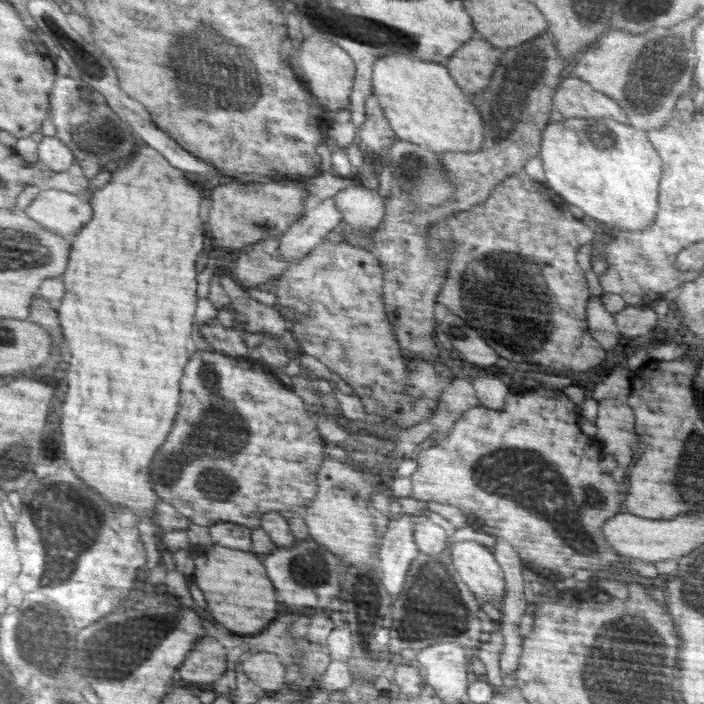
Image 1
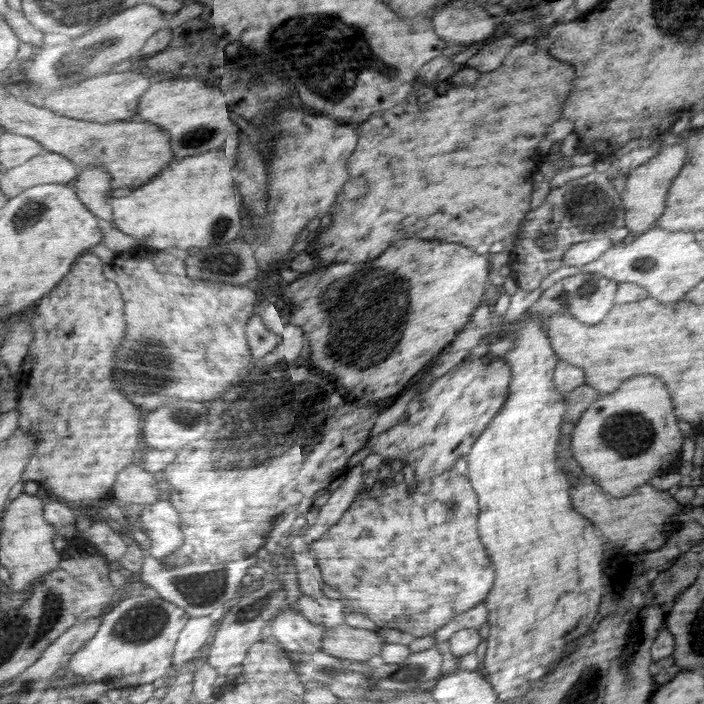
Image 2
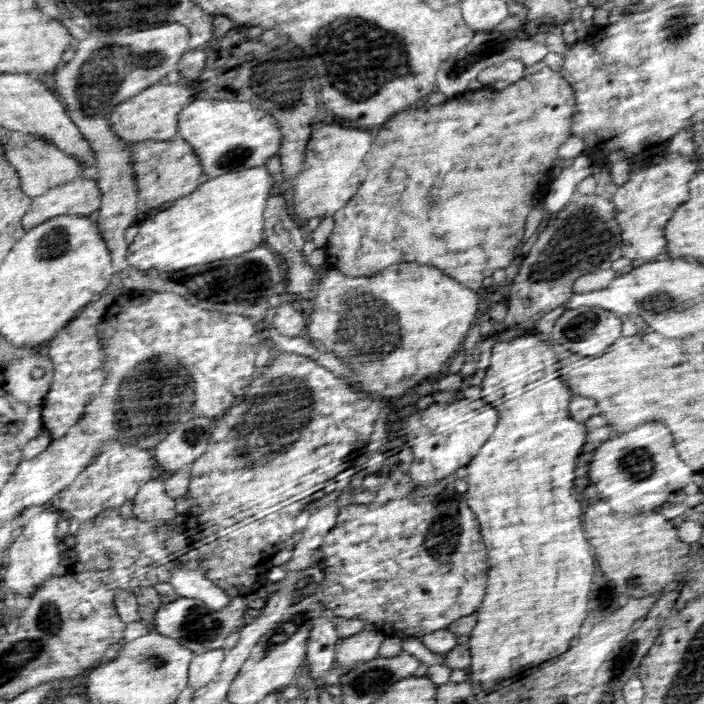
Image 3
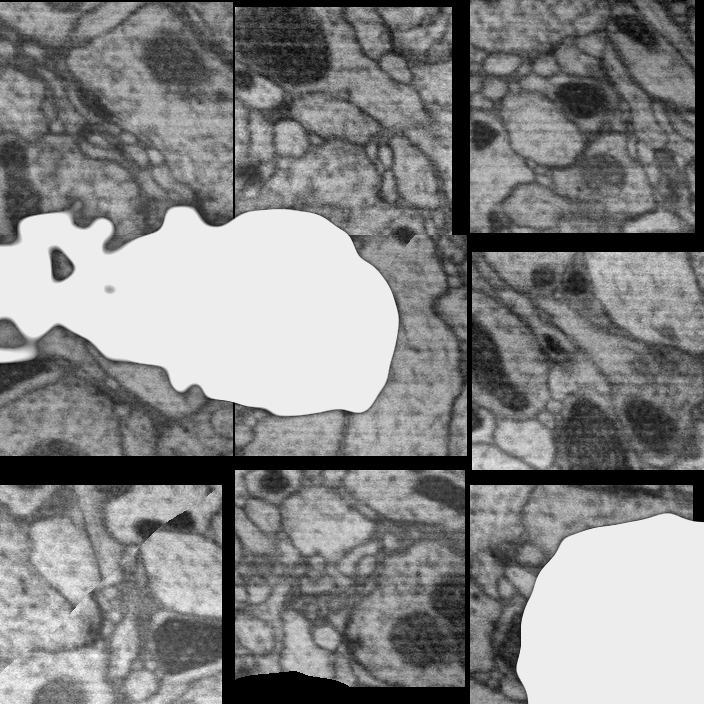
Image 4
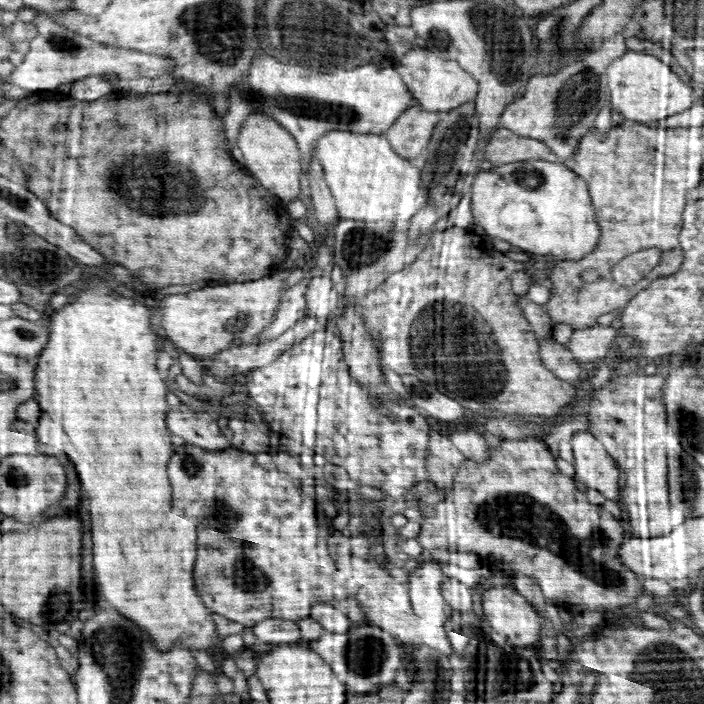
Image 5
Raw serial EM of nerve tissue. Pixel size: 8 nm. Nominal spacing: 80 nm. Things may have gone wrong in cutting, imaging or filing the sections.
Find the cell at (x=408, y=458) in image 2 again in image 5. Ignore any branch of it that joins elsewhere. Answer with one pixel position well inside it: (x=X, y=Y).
(x=198, y=427)

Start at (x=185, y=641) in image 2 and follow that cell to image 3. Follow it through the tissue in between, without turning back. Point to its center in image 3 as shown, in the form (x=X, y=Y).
(x=202, y=668)

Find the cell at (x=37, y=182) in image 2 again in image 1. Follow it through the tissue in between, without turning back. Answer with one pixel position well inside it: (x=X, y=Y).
(x=575, y=98)

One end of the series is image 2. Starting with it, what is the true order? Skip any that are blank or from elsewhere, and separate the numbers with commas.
2, 3, 4, 5, 1

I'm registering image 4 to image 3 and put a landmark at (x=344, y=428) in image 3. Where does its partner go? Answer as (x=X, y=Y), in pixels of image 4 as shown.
(x=111, y=82)

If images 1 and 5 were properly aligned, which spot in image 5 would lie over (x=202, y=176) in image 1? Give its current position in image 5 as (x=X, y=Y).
(x=153, y=288)

